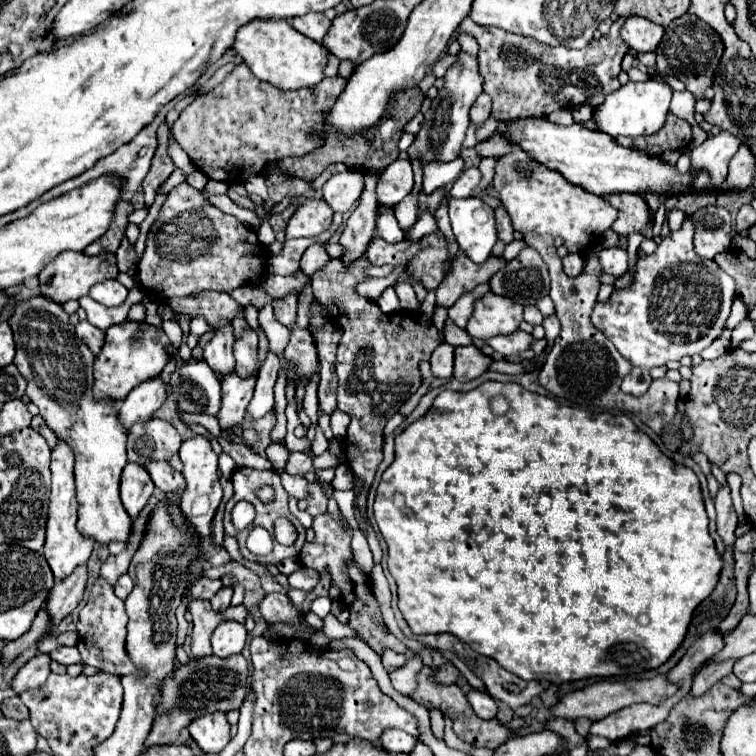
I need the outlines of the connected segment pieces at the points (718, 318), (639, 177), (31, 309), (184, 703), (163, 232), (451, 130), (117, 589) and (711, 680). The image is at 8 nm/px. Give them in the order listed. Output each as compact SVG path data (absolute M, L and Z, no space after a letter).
M686 215L682 227L664 237L652 255L636 261L632 283L624 289L614 289L608 301L598 301L590 315L592 325L632 363L632 371L622 379L622 391L628 395L640 397L648 391L652 367L680 361L684 355L698 355L726 327L736 283L716 261L696 255L692 235L692 215Z
M520 117L512 119L512 123L504 123L502 135L510 143L518 145L522 151L532 155L536 163L552 171L560 171L570 183L580 185L600 197L606 197L610 193L690 193L688 181L692 179L692 173L680 175L676 167L662 163L656 155L626 149L618 145L608 133L590 131L578 123L570 127L560 127L546 119Z
M42 295L16 301L8 323L16 341L14 365L28 381L26 395L34 405L38 405L44 423L74 453L76 499L80 515L78 529L100 545L108 545L110 541L126 543L130 537L132 519L124 511L118 491L120 473L128 463L126 431L118 419L116 403L110 399L94 399L94 353L86 343L82 343L82 339L76 337L76 329L68 323L68 313L62 309L62 305Z
M238 653L232 657L216 657L204 655L200 659L190 657L190 663L180 665L172 675L168 675L162 683L162 697L158 703L158 713L152 725L152 731L146 739L146 747L152 745L172 745L180 743L180 737L192 719L200 715L208 715L214 711L232 711L240 709L246 697L246 681L248 681L248 661Z
M180 183L170 191L158 213L158 219L150 227L146 251L138 265L138 277L142 287L156 293L160 301L166 301L170 297L184 297L208 289L230 293L236 287L258 283L266 273L266 261L268 249L258 241L254 231L246 229L234 215L222 213L218 207L204 201L198 189L190 187L188 183Z
M458 51L458 61L446 71L444 75L444 87L438 91L438 97L432 99L430 109L424 113L424 123L420 133L416 135L416 141L410 145L408 155L410 159L420 157L422 163L428 161L452 161L460 155L462 149L462 141L470 123L468 111L472 107L472 103L476 101L476 97L482 93L482 75L478 71L478 59Z
M120 575L120 579L118 579L116 585L114 585L114 593L116 593L120 599L126 599L128 593L132 591L132 587L134 587L132 579L130 579L128 575Z
M722 659L722 661L712 661L708 665L704 665L696 677L694 677L694 685L692 685L692 691L690 695L698 695L698 693L704 693L710 685L714 685L716 681L720 681L722 677L726 677L728 673L732 673L732 667L734 667L736 659Z

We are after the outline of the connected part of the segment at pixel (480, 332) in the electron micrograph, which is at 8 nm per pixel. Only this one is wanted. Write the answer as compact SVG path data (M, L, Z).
M488 291L484 297L474 301L474 311L466 331L478 339L490 339L496 335L514 333L520 323L522 305Z

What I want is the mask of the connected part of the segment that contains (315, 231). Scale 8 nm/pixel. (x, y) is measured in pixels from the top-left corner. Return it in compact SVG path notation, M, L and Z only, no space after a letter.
M306 199L286 227L286 239L314 237L326 231L332 223L332 209L322 199Z

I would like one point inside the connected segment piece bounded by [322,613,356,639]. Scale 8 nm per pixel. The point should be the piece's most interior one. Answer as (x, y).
(332, 628)

